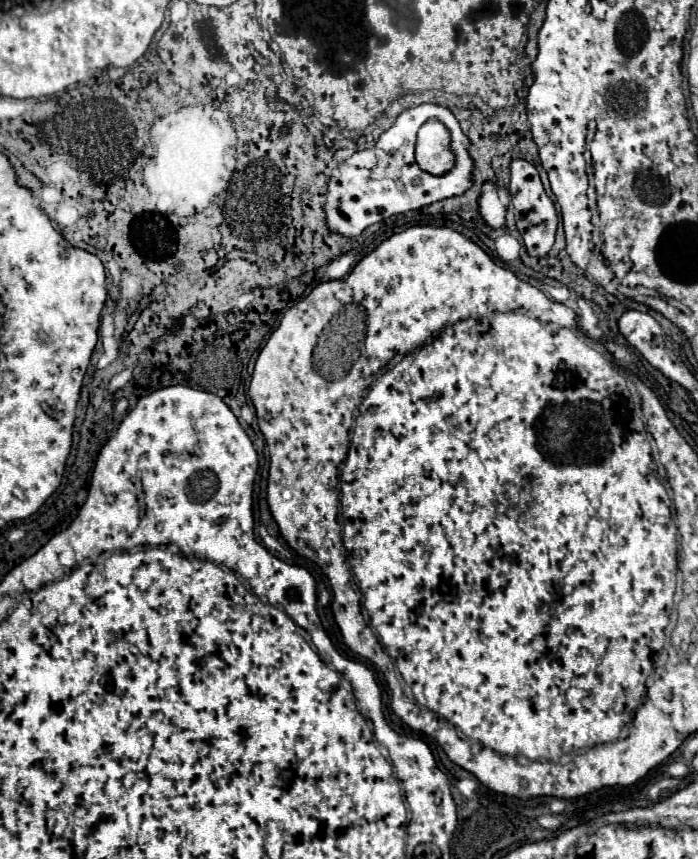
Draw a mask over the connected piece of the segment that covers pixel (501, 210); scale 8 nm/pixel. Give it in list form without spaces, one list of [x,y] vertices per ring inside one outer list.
[[[485,182],[483,184],[483,192],[481,192],[481,200],[479,200],[479,210],[483,220],[491,226],[491,228],[501,228],[505,224],[505,206],[499,200],[497,194],[497,186],[493,182]]]

